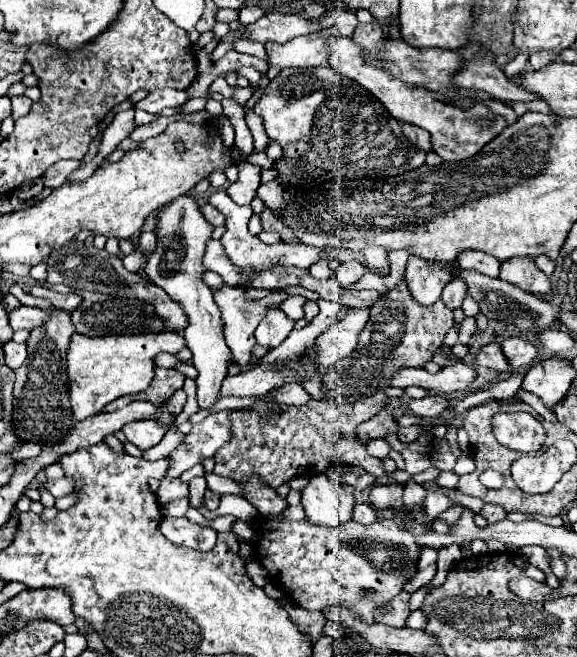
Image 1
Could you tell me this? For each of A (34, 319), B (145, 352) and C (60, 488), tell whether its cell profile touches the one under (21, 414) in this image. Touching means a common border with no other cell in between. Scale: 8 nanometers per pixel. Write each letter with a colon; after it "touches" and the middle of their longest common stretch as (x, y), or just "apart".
A: touches (43, 324)
B: touches (68, 378)
C: apart

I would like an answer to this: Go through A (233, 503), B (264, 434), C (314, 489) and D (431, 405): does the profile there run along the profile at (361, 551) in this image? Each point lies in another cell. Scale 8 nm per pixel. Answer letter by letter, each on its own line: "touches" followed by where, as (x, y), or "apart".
A: touches (253, 506)
B: touches (260, 482)
C: touches (325, 525)
D: apart

